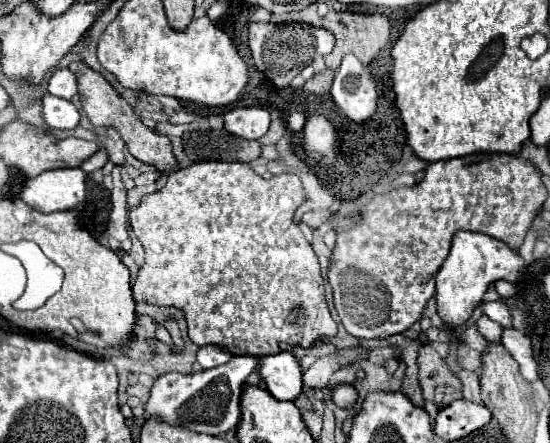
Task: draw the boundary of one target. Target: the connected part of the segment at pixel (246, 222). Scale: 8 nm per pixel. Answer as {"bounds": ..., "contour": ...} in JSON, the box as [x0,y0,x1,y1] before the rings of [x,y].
{"bounds":[130,162,336,356],"contour":[[[198,162],[188,168],[180,168],[174,174],[168,174],[168,182],[161,190],[145,195],[140,206],[130,212],[130,226],[138,240],[144,246],[146,258],[140,266],[138,278],[134,282],[134,298],[136,302],[146,302],[154,306],[174,306],[180,312],[184,312],[184,320],[188,324],[188,336],[198,346],[222,346],[224,350],[230,350],[232,356],[268,356],[278,352],[278,344],[286,342],[292,346],[312,348],[316,342],[328,340],[330,336],[336,336],[336,322],[330,316],[326,298],[324,298],[324,284],[320,276],[320,264],[312,250],[312,244],[304,238],[300,232],[294,212],[304,202],[302,182],[296,174],[278,174],[272,178],[258,176],[250,164],[244,162]]]}

